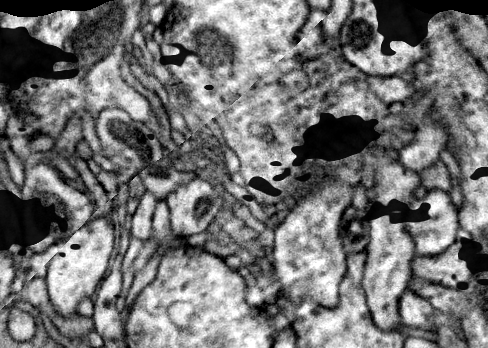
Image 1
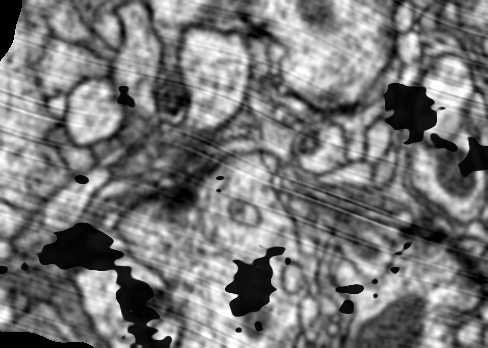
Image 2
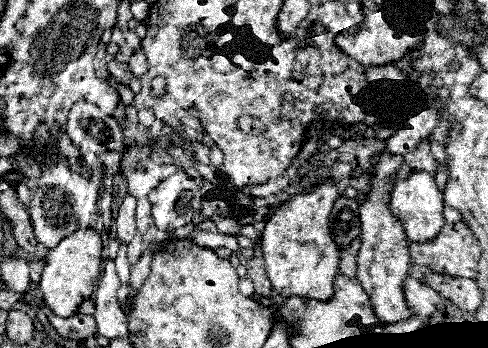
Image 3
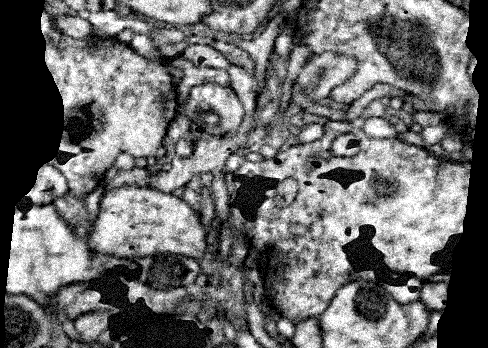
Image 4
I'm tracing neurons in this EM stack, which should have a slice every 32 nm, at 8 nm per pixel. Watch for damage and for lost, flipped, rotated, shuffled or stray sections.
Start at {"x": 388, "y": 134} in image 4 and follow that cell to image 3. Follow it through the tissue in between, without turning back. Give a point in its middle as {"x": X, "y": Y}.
{"x": 138, "y": 65}

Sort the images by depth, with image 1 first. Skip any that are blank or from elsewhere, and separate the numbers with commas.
1, 3, 2, 4

